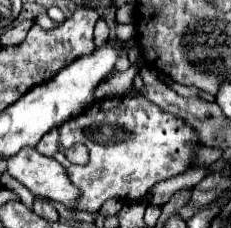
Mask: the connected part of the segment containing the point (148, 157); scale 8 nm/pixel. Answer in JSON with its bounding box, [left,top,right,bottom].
[36,95,196,211]

